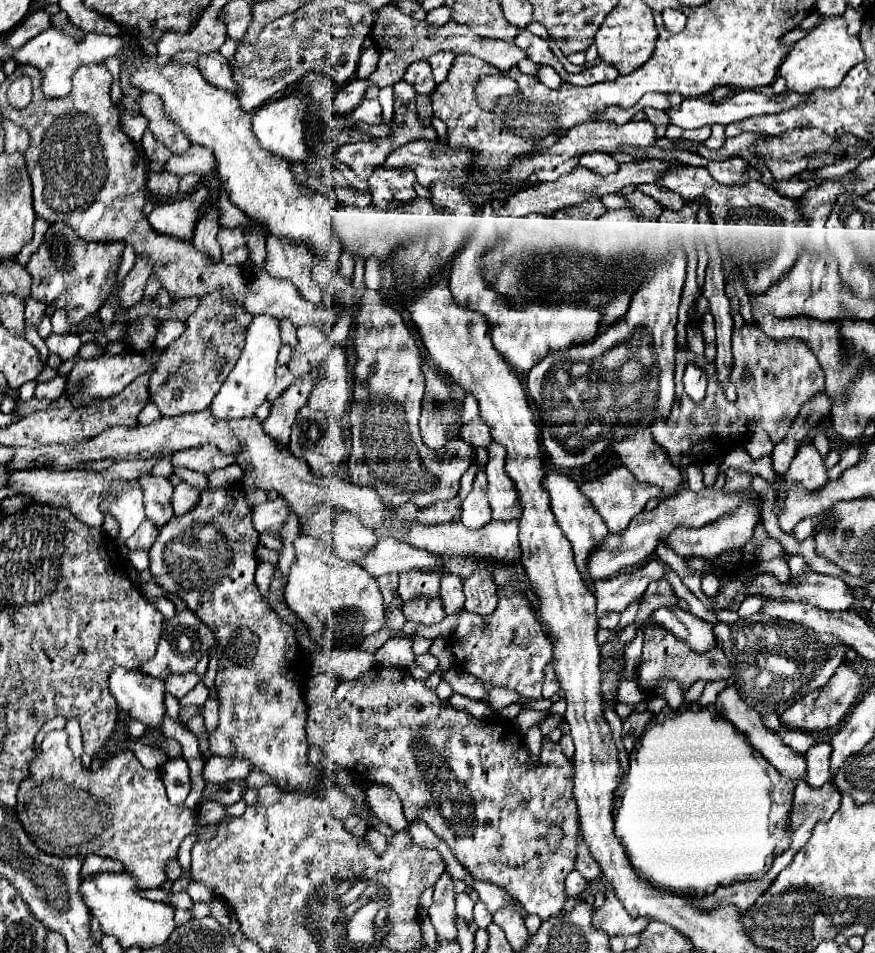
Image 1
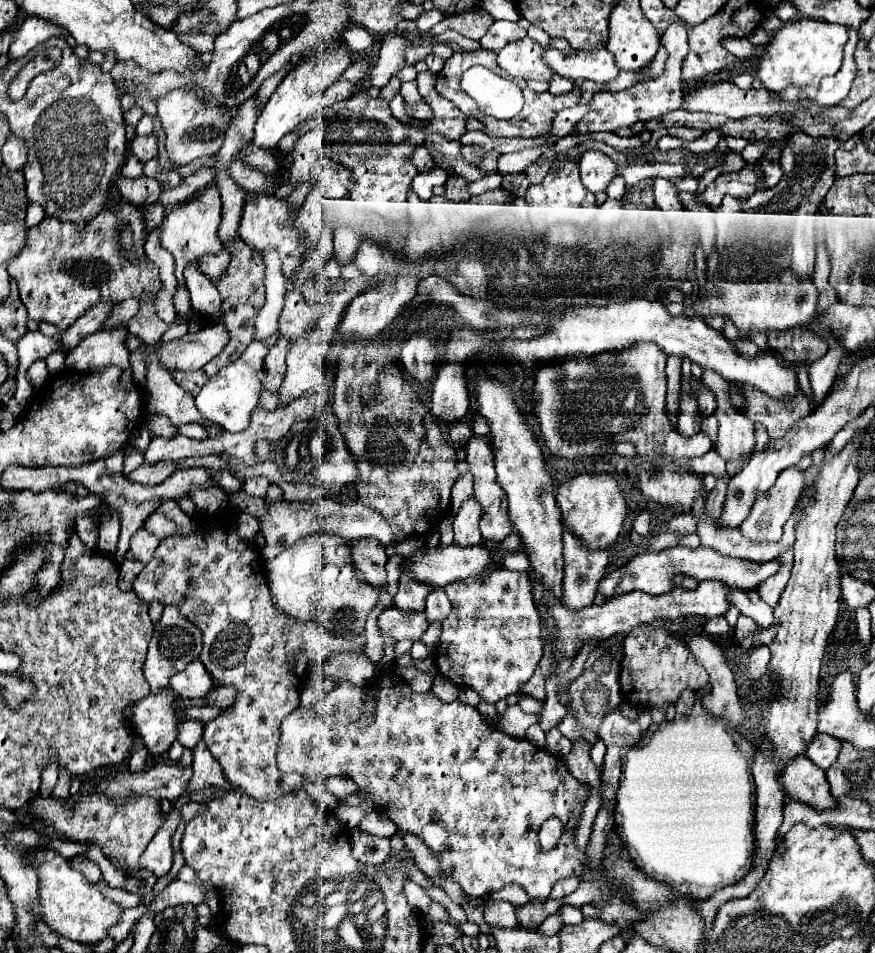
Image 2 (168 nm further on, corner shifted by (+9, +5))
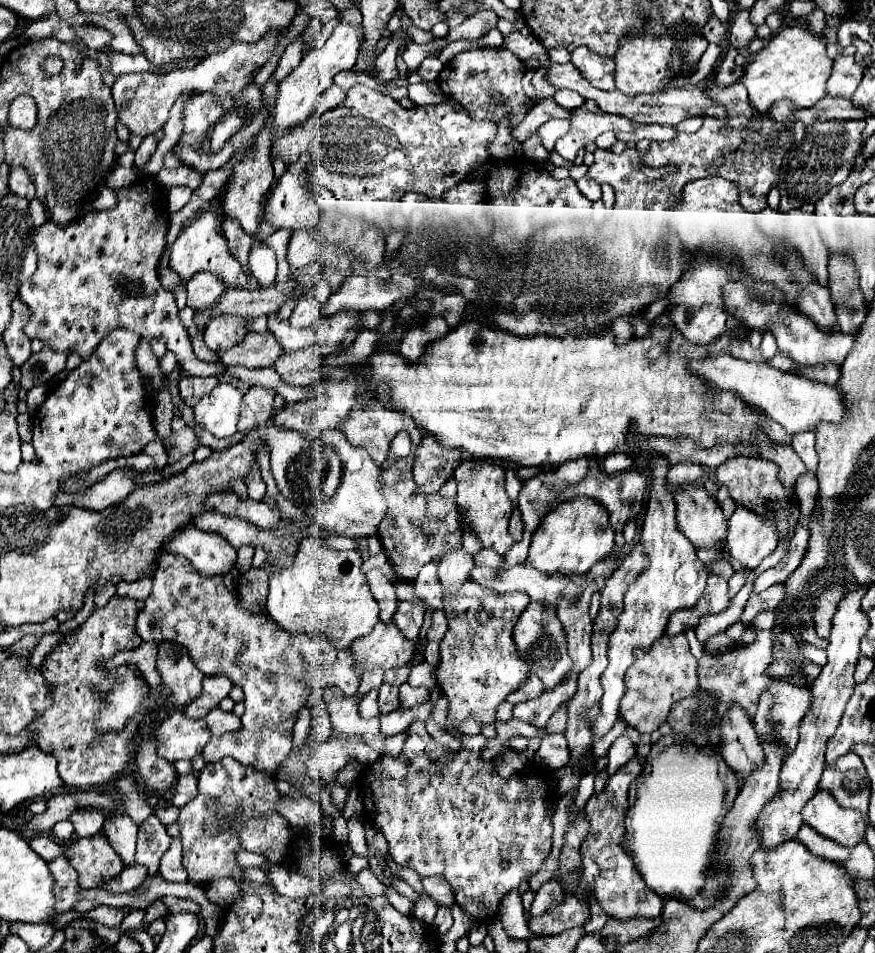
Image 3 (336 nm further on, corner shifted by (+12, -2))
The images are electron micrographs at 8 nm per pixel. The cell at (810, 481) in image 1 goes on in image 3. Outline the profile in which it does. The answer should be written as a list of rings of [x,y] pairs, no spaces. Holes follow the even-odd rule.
[[[737,507],[729,519],[727,549],[737,565],[755,569],[777,547],[777,521],[769,515],[757,515],[747,507]]]

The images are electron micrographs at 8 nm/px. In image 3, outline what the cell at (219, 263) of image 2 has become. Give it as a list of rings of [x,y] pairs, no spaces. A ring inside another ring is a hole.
[[[197,273],[187,281],[187,307],[203,309],[213,305],[225,291],[223,283],[211,273]]]

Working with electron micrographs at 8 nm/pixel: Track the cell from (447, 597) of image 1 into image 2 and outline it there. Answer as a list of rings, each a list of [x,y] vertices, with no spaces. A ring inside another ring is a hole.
[[[436,586],[428,596],[426,596],[426,616],[430,622],[442,622],[450,614],[452,606],[450,600],[444,592],[444,588]]]

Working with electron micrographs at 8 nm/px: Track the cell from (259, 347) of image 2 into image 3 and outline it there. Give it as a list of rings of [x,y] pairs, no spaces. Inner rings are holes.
[[[141,177],[137,183],[117,189],[117,205],[113,209],[85,213],[73,225],[65,227],[49,221],[35,231],[33,241],[39,257],[37,271],[31,279],[23,281],[19,289],[19,299],[31,309],[31,319],[25,327],[25,335],[29,339],[39,339],[53,351],[77,353],[83,361],[87,361],[87,357],[95,353],[99,341],[103,341],[111,329],[131,329],[139,333],[139,337],[165,341],[165,347],[175,353],[177,361],[185,363],[187,375],[219,377],[225,371],[219,363],[203,363],[195,357],[187,329],[181,325],[175,297],[159,283],[157,267],[165,251],[165,235],[169,229],[167,193],[169,189],[159,185],[155,177]]]

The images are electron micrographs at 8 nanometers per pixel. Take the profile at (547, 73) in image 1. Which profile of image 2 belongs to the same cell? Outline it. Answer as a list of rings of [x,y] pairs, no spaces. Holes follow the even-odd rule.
[[[552,74],[552,78],[550,78],[548,84],[550,84],[550,92],[552,94],[564,94],[564,92],[570,92],[574,88],[572,82],[568,82],[566,78],[562,78],[558,74]]]

